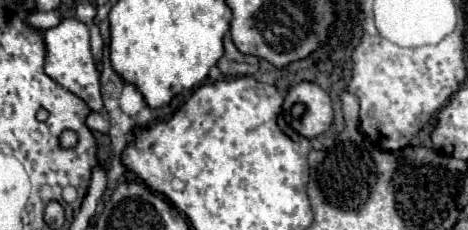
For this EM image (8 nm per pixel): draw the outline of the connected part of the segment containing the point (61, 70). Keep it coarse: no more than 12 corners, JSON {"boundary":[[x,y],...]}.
{"boundary":[[64,18],[46,30],[44,72],[104,108],[88,26]]}

